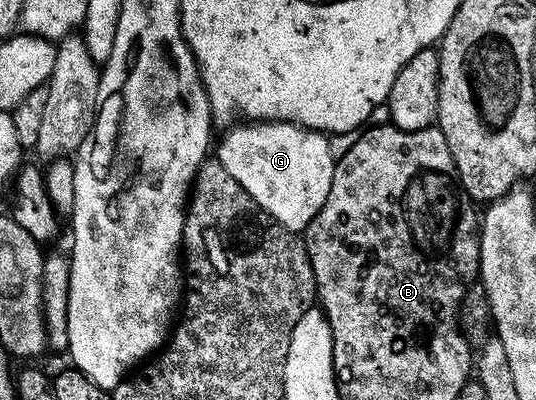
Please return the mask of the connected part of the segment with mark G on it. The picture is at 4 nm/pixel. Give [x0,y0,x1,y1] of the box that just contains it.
[217,121,335,233]

